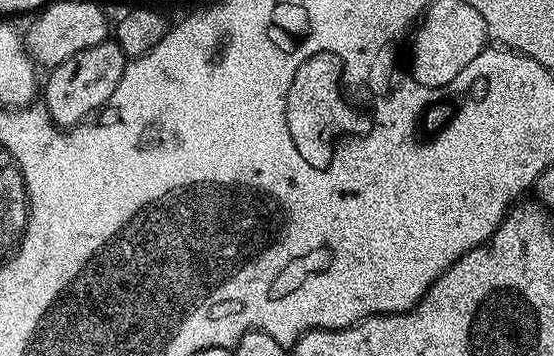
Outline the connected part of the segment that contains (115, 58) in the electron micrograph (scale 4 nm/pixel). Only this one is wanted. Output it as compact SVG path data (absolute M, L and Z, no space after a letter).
M106 40L98 46L83 48L75 52L71 60L63 60L63 64L52 67L48 71L49 79L43 82L43 110L48 121L58 128L72 128L96 115L111 100L111 92L115 92L126 65L125 53L116 40Z

